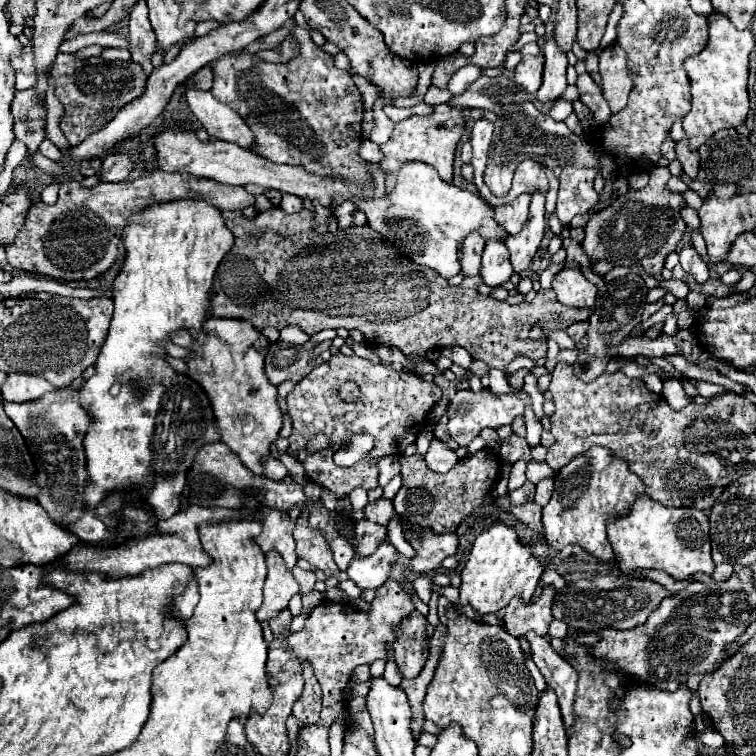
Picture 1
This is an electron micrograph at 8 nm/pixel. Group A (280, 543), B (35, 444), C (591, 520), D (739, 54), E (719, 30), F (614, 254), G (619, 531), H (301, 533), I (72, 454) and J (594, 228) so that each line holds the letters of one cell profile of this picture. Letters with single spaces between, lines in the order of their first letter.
A
B I
C
D E
F J
G
H

